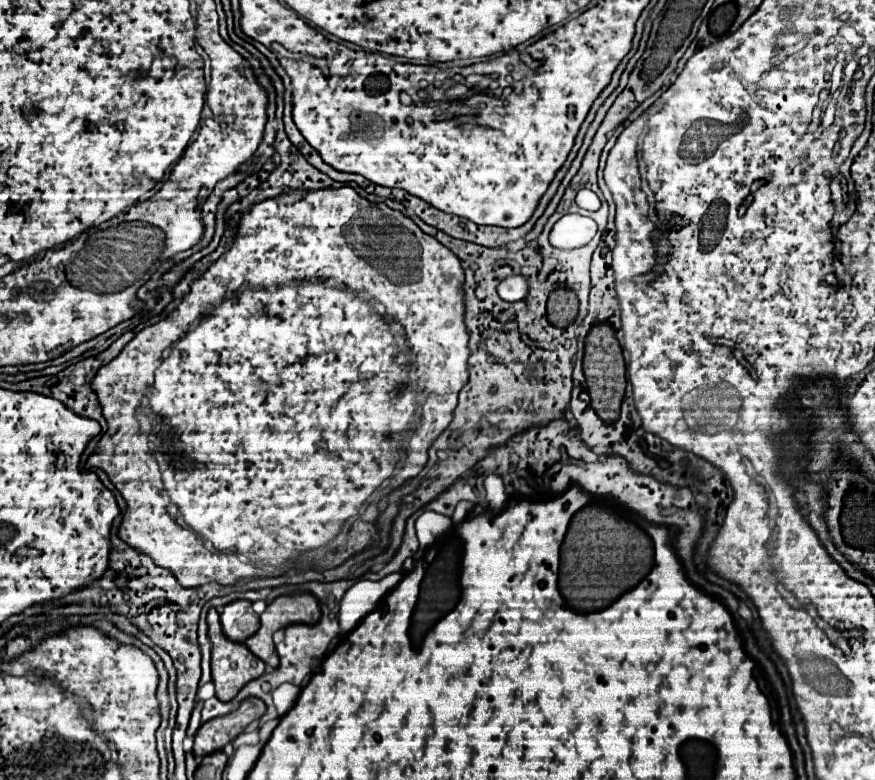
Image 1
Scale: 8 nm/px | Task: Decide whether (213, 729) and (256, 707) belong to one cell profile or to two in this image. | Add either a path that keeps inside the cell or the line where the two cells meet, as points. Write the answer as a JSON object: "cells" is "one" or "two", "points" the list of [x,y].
{"cells":"one","points":[[233,719]]}

